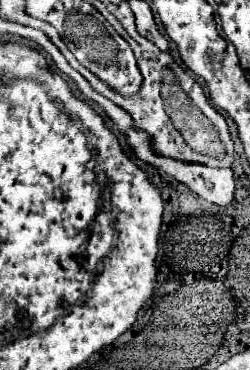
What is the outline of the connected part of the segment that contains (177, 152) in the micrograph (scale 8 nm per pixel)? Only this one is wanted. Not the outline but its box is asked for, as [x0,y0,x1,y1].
[76,16,234,168]

